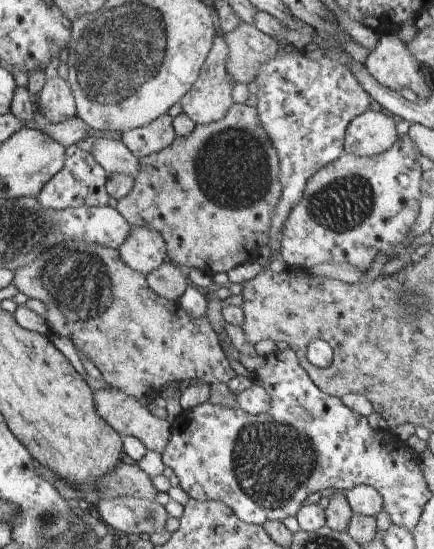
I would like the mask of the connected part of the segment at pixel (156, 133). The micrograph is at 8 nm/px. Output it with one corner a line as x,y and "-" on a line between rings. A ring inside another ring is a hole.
168,114
156,118
151,124
128,130
121,134
121,142
140,159
153,153
158,153
162,148
170,146
177,137

